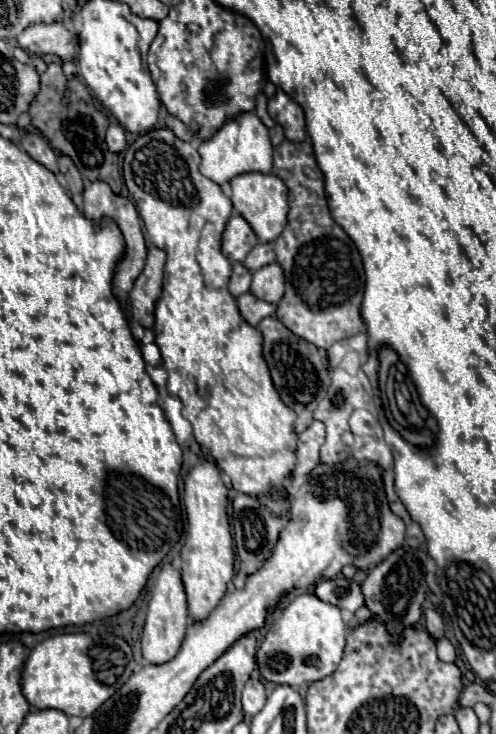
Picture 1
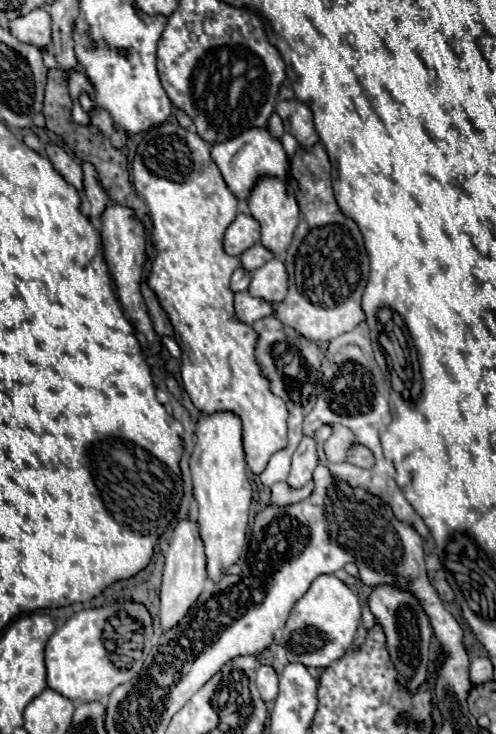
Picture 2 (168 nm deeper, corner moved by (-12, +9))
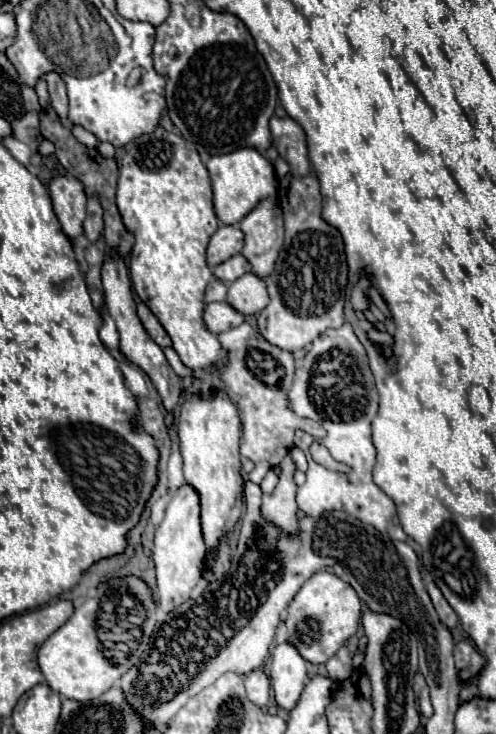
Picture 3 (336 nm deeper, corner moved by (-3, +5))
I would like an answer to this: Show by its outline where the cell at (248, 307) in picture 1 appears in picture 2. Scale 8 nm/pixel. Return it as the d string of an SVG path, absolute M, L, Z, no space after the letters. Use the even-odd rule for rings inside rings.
M248 291L234 295L234 317L246 325L254 323L256 319L268 317L272 313L274 309L270 303L264 303L264 299L256 299L248 295Z

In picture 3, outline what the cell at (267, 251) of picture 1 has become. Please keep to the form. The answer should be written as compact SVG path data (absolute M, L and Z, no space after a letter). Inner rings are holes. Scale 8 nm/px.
M233 255L231 259L227 259L225 263L221 263L213 269L215 277L225 283L233 283L235 279L239 279L241 275L245 275L249 271L251 271L251 263L247 263L247 259L243 255Z

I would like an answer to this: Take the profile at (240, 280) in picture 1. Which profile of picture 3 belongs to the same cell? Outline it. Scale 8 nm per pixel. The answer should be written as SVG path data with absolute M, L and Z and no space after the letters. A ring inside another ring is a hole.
M213 279L209 285L207 285L207 291L205 291L205 301L211 303L211 301L225 301L227 299L227 285L219 279Z

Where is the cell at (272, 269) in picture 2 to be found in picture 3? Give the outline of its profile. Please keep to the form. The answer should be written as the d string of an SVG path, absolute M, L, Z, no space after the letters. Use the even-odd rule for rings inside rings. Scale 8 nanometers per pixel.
M247 273L229 285L227 303L245 315L257 315L267 307L267 285L255 273Z

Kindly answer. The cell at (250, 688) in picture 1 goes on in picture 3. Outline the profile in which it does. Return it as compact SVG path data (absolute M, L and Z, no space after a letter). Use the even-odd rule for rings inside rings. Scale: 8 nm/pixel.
M255 669L251 673L247 673L243 677L245 681L245 689L247 689L247 697L249 701L253 701L255 705L263 707L269 701L269 677L265 675L263 669Z

